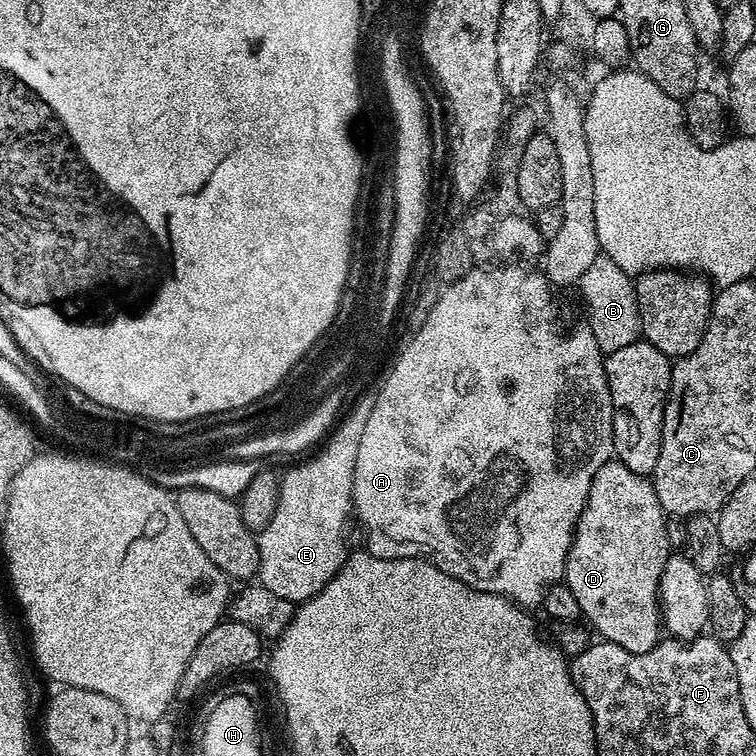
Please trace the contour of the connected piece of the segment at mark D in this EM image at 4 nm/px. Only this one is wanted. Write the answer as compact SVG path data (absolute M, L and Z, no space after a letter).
M615 458L604 464L598 474L594 474L586 506L576 523L576 532L572 535L563 583L574 594L580 615L589 629L601 641L622 646L622 650L630 650L630 654L646 654L654 650L662 639L660 579L670 555L667 525L665 510L658 502L658 494L649 477L634 474L634 470Z

